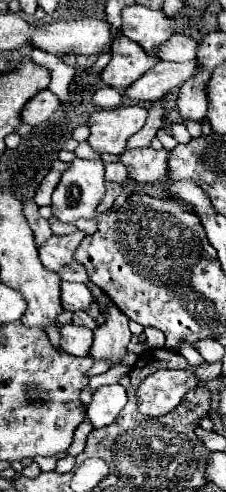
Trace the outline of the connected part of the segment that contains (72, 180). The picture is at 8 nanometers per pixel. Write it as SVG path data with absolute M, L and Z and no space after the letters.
M74 159L62 173L54 193L52 193L52 213L64 223L74 223L76 219L96 219L96 203L104 195L104 161L102 159Z

